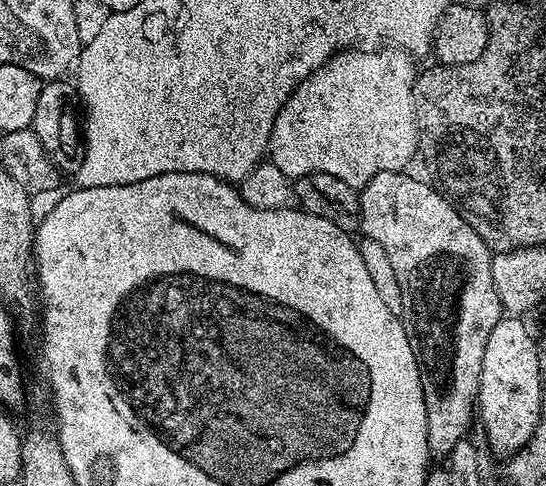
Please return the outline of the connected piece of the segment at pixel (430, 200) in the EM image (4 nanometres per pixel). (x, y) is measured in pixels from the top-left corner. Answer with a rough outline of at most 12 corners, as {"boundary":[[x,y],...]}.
{"boundary":[[380,170],[360,233],[402,286],[434,459],[475,422],[493,256],[436,185]]}

